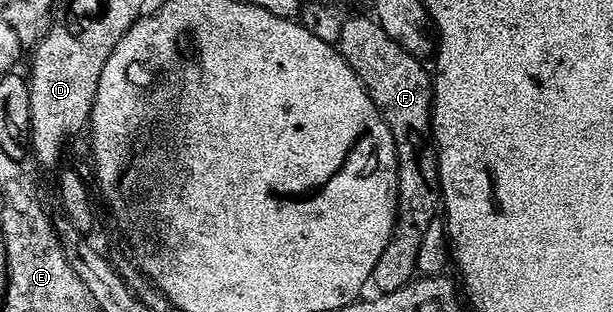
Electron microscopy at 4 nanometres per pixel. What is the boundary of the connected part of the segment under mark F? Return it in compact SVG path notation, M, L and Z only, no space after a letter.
M370 16L347 17L342 24L336 47L344 61L356 72L368 96L381 112L394 137L398 153L398 221L384 256L376 260L370 282L378 294L391 294L415 277L417 250L421 238L440 206L438 188L438 152L430 133L432 78L421 61L392 40Z

